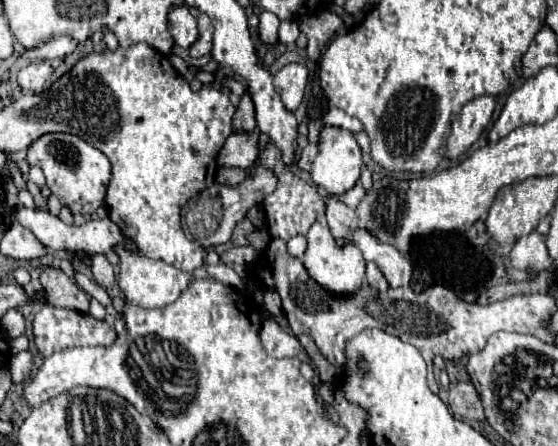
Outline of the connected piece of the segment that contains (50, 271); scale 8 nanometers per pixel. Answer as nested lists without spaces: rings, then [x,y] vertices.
[[[43,268],[43,290],[47,294],[47,302],[57,308],[71,308],[79,312],[89,310],[87,294],[59,268]]]

